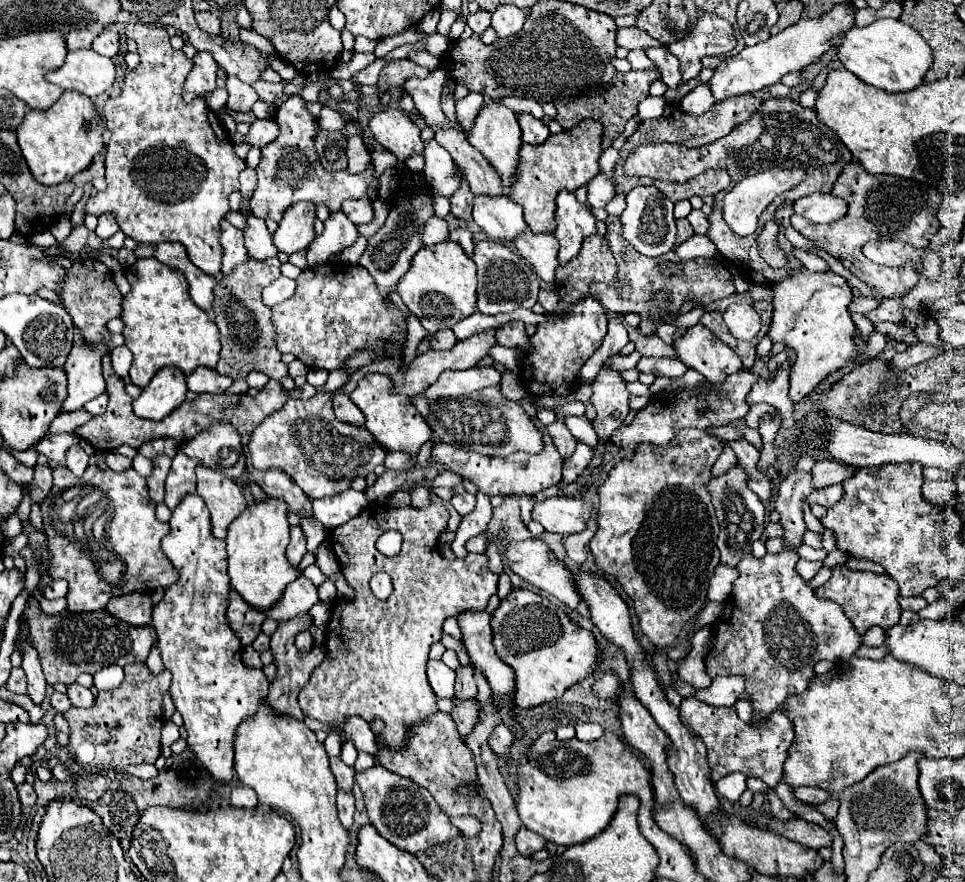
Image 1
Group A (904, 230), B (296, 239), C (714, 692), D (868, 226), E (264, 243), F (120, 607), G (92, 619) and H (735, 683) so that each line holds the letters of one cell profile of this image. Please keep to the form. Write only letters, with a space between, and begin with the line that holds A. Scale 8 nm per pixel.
A D
B
C H
E
F
G

